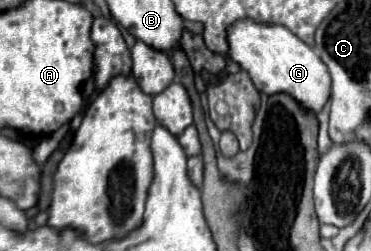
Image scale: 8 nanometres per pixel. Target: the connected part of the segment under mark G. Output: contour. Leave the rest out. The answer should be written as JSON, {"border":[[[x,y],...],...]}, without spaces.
{"border":[[[239,20],[229,28],[229,58],[249,72],[255,88],[265,94],[285,92],[307,112],[319,114],[331,94],[331,76],[323,60],[285,26],[269,26],[253,20]]]}

